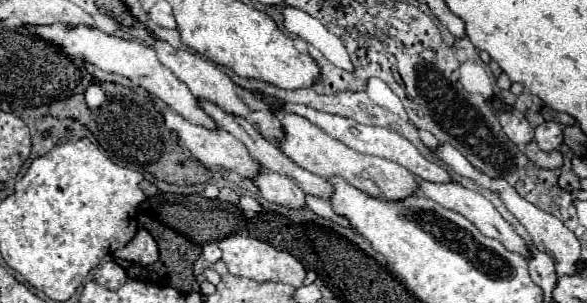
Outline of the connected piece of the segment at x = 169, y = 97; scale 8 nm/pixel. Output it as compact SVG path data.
M55 22L55 24L45 24L45 26L35 26L33 28L41 38L45 38L47 42L55 44L55 46L61 46L63 52L67 56L73 56L73 58L79 58L79 60L85 60L85 62L91 62L93 66L105 70L105 72L113 72L113 74L121 74L125 78L129 78L133 84L145 88L151 96L157 96L159 100L163 100L167 106L171 106L177 114L185 116L185 120L193 122L193 124L201 124L209 130L215 130L215 122L199 108L197 104L197 98L189 92L189 88L173 74L169 72L169 68L165 68L155 50L151 46L145 46L145 44L139 44L135 40L125 40L125 38L117 38L117 36L109 36L97 28L89 28L89 26L71 26L71 24L61 24L61 22Z

